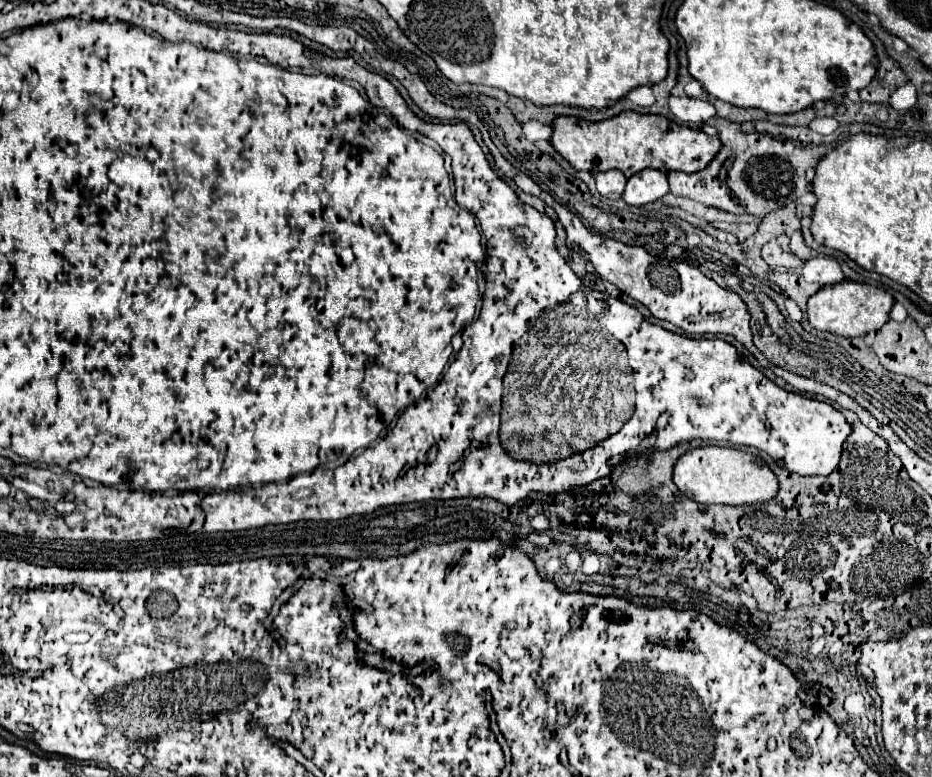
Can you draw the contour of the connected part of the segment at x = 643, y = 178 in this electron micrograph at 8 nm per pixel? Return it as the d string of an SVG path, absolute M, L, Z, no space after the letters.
M643 169L629 177L623 201L627 205L645 205L661 199L667 193L669 193L667 173L661 173L657 169Z

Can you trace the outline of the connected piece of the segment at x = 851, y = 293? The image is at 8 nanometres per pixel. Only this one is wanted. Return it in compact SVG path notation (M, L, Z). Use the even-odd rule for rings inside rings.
M841 281L835 285L821 287L813 297L807 301L807 321L811 327L819 331L837 333L841 337L859 337L869 331L879 331L885 321L889 319L889 311L893 307L893 297L885 289L867 285L867 283L855 283L855 281Z

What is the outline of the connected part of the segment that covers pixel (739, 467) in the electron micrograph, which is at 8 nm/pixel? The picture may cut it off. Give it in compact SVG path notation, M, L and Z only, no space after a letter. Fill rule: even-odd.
M719 445L695 447L681 455L673 467L673 481L683 495L703 505L753 505L773 499L779 491L779 481L763 459L735 447Z

